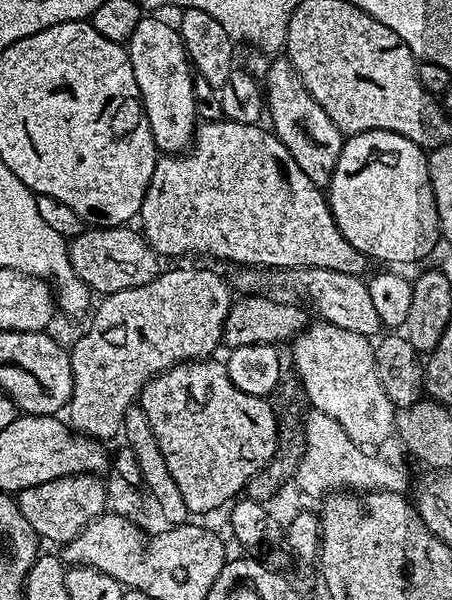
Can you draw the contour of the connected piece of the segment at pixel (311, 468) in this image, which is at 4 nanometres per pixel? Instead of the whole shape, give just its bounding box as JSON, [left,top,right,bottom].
[295,412,405,499]

